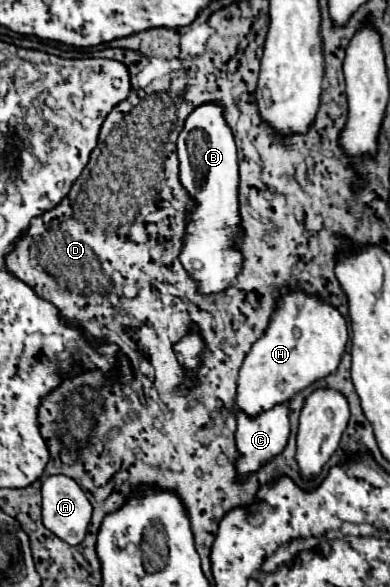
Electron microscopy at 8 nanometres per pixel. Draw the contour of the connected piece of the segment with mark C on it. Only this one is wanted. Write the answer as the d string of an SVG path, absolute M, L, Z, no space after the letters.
M279 404L273 410L267 410L255 418L245 416L243 412L237 412L237 482L243 482L247 476L259 472L267 462L275 460L287 444L289 438L289 410L287 404Z

